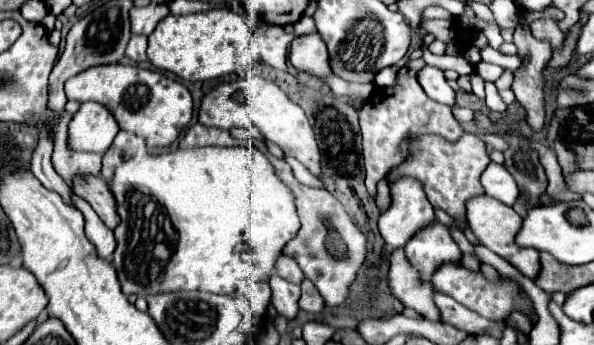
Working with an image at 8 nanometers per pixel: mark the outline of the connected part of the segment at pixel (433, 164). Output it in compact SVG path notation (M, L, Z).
M463 134L463 138L459 138L455 144L437 140L425 146L421 152L419 152L419 138L415 138L411 156L395 172L391 172L389 180L395 180L399 176L413 176L421 180L425 184L429 202L437 208L443 208L451 218L457 218L457 216L465 216L465 202L469 198L485 192L479 178L483 170L489 166L489 162L491 160L487 156L485 144L473 134Z

